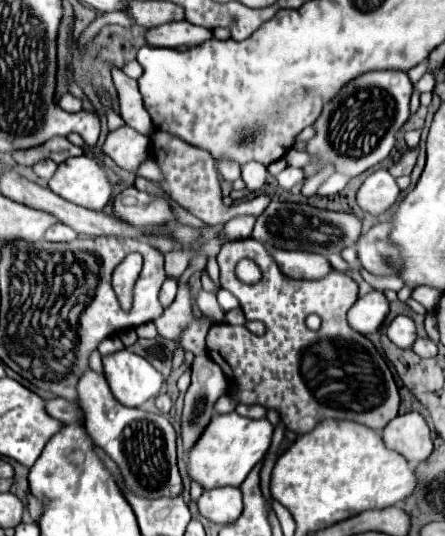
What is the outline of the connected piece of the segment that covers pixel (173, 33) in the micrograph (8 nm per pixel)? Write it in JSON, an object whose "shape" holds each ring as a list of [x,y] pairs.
{"shape":[[[186,20],[182,22],[168,22],[148,30],[146,40],[150,46],[164,46],[164,48],[178,48],[178,46],[198,46],[212,38],[212,30],[194,26]]]}

